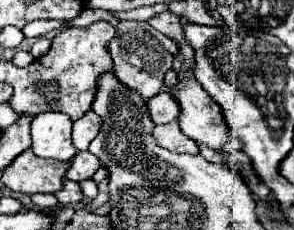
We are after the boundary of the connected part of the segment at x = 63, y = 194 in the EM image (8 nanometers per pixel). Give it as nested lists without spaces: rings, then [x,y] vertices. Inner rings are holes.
[[[65,179],[63,181],[63,189],[57,191],[55,197],[59,199],[61,205],[75,205],[75,203],[79,203],[83,199],[83,193],[81,193],[79,183],[73,183],[73,181]]]

